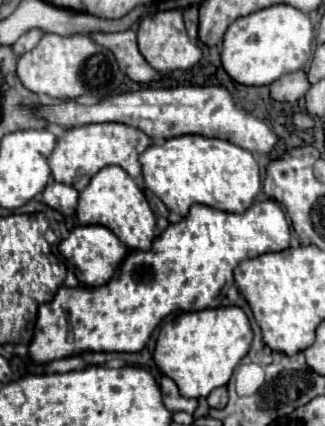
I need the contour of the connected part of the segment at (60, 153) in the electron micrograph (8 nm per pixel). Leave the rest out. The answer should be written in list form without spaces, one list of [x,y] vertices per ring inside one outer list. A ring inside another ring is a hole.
[[[119,122],[87,124],[87,126],[71,128],[65,136],[57,138],[57,146],[51,152],[51,156],[47,158],[47,162],[51,168],[51,176],[57,182],[73,186],[75,190],[81,192],[101,168],[111,166],[111,164],[121,166],[131,178],[141,176],[139,156],[149,144],[151,144],[151,138],[133,126],[125,126]]]

